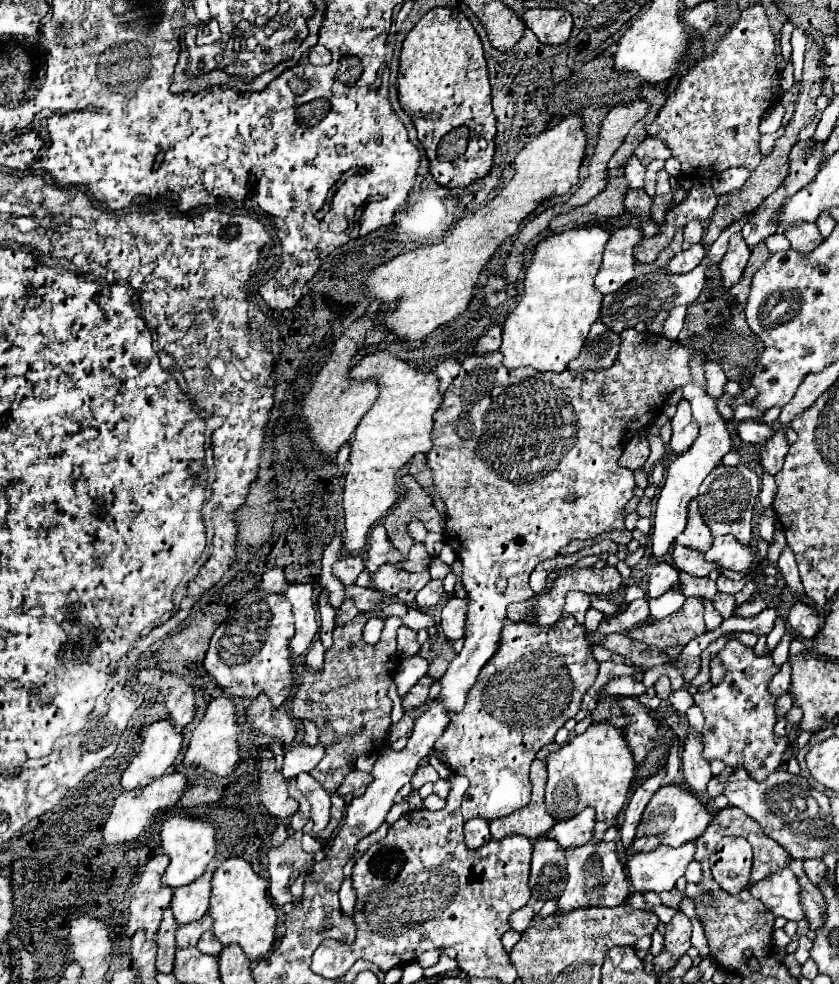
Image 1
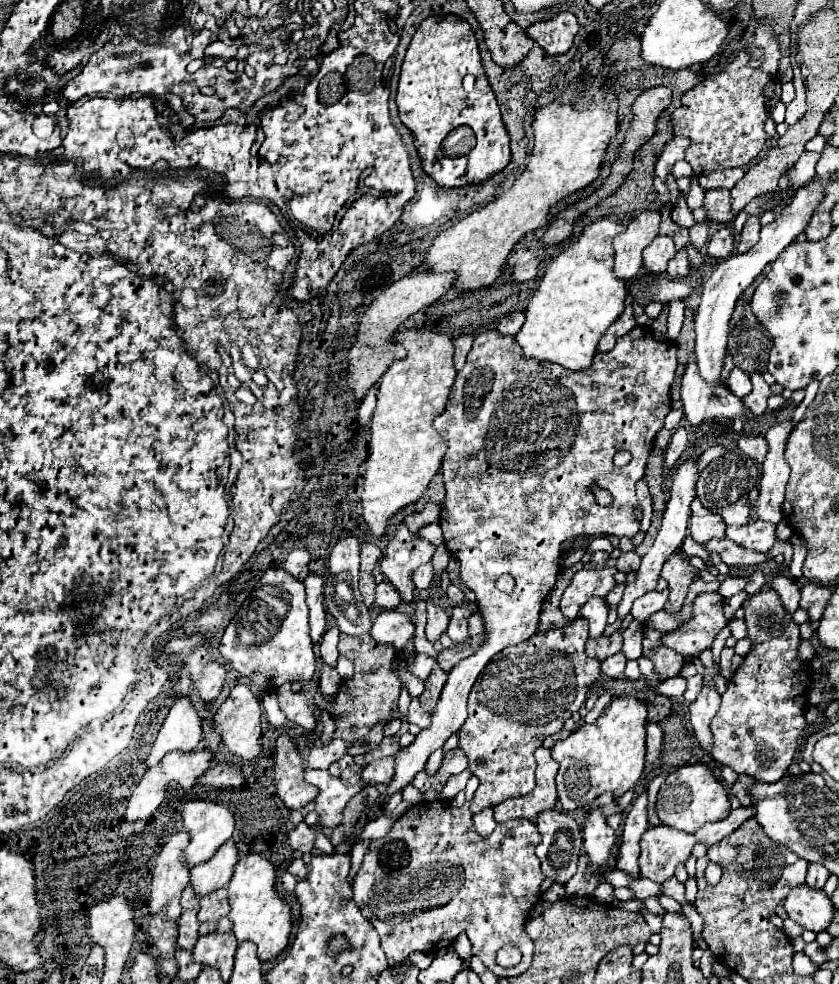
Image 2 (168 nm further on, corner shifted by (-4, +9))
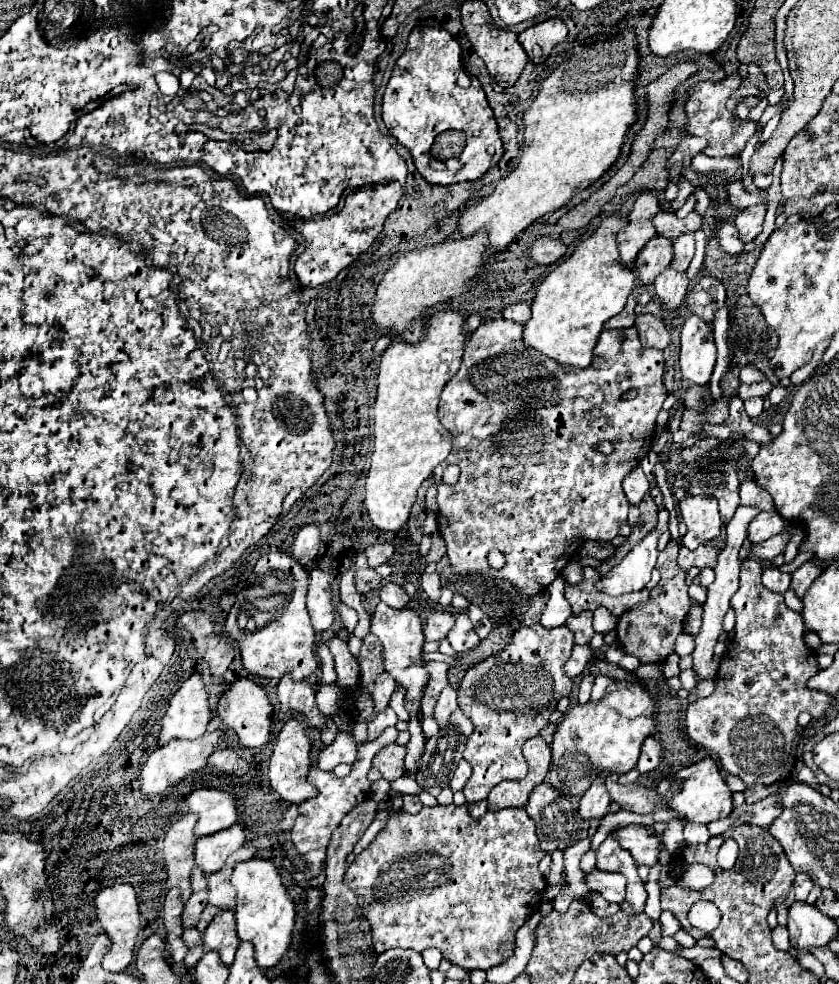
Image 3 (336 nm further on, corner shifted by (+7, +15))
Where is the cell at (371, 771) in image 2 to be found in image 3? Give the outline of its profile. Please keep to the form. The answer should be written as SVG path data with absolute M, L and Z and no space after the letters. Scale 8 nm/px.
M391 743L387 745L385 749L381 749L375 759L373 759L373 767L381 771L383 779L387 781L395 781L403 775L403 753L405 753L405 747L397 745L397 743Z

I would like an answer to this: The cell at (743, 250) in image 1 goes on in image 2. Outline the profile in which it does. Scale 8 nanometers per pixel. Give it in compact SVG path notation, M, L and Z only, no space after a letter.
M754 215L754 217L748 217L748 221L744 223L744 229L740 233L740 239L738 239L738 245L736 245L736 251L738 253L746 253L750 251L758 239L760 239L760 217Z

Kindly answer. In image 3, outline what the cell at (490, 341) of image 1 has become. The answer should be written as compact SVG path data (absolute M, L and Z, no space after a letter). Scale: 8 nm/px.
M515 303L515 305L509 305L509 307L503 309L503 319L517 321L517 323L525 323L527 317L531 317L529 303Z

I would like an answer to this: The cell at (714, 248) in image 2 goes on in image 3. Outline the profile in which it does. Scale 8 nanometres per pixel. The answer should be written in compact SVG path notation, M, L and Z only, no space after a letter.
M729 221L719 223L719 227L717 227L717 241L719 241L719 249L729 253L729 255L737 255L737 253L741 253L745 249L745 243L739 241L735 225L729 223Z

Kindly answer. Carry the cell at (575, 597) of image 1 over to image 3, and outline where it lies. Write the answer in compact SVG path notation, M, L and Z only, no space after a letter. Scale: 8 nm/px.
M581 611L579 615L571 615L569 619L567 619L567 627L573 631L573 635L575 635L575 643L579 643L579 645L585 645L585 643L589 643L591 641L591 637L593 637L593 627L591 627L591 619L593 619L593 613L591 611Z

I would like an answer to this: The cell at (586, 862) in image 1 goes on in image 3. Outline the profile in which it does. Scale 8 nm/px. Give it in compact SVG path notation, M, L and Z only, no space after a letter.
M603 773L603 777L595 777L591 787L587 789L587 793L581 797L579 801L579 817L583 821L601 821L607 815L607 807L611 803L611 797L607 797L607 789L603 785L607 773Z

